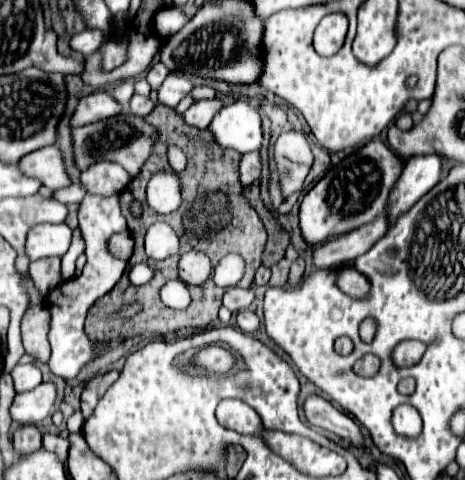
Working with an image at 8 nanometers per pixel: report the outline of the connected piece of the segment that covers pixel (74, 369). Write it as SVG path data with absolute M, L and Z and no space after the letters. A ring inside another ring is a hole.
M87 194L79 204L79 228L81 228L83 238L85 238L87 264L85 264L81 276L61 282L57 288L53 288L49 292L49 296L45 300L49 314L51 314L51 318L49 318L49 342L51 342L53 352L51 352L49 368L55 376L61 376L61 378L77 376L91 360L95 360L97 356L101 356L105 352L105 348L107 348L105 344L99 344L99 348L97 348L87 338L87 334L83 332L85 314L97 298L107 294L119 282L119 278L127 266L127 262L113 258L109 254L109 250L105 250L105 242L111 234L127 230L125 216L119 210L117 194L113 198L97 198L97 196Z

